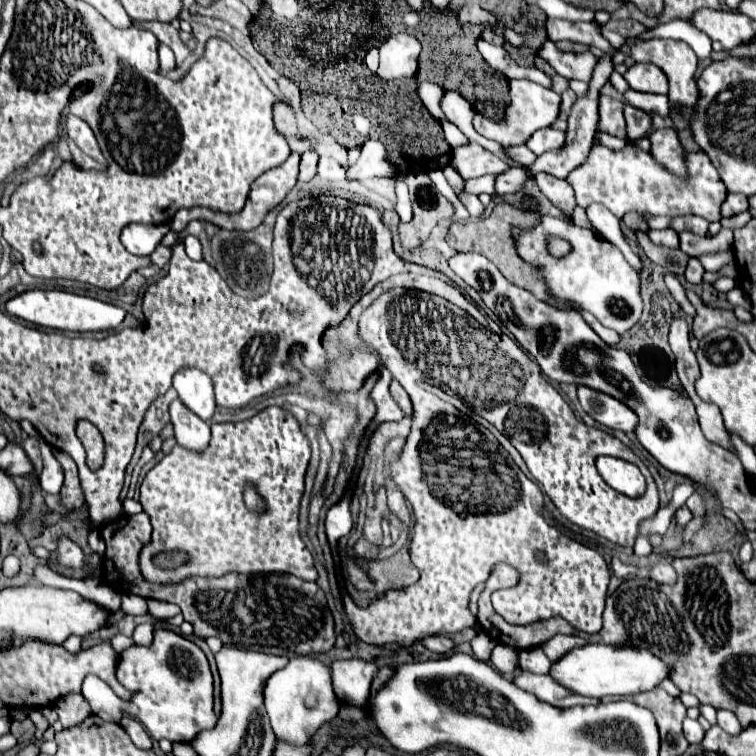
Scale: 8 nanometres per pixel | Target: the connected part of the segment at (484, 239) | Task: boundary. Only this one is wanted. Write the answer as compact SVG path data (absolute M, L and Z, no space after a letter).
M497 204L495 210L487 218L479 218L479 220L471 220L471 222L453 222L449 232L447 232L447 242L457 252L479 252L479 254L483 254L485 258L489 258L501 270L501 274L509 282L517 284L519 288L529 290L539 300L549 300L547 286L545 286L541 274L537 270L533 270L531 266L523 264L523 260L517 256L515 242L513 242L513 236L511 236L513 226L521 226L521 228L527 230L535 222L539 222L539 214L535 214L535 212L523 212L523 210L517 210L509 204Z

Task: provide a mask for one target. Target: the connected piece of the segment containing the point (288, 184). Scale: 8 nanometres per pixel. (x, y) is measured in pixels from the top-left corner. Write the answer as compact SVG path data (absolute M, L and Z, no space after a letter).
M291 152L291 156L281 164L281 166L275 166L271 170L267 170L265 174L261 174L253 184L251 184L251 192L249 192L249 198L247 198L247 204L245 208L239 212L239 214L221 214L221 212L213 212L213 210L205 210L205 208L181 208L169 228L173 232L181 232L191 220L207 220L219 228L225 228L225 230L253 230L257 228L261 222L263 222L263 216L273 210L277 204L283 202L283 198L289 194L289 190L295 186L297 182L297 172L299 172L299 160L301 160L301 154L297 152Z

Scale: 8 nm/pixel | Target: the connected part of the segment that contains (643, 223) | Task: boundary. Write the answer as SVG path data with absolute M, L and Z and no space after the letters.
M629 212L629 214L625 214L623 222L625 222L625 226L629 226L631 230L643 230L643 232L649 232L647 220L645 220L641 214L637 214L637 212Z

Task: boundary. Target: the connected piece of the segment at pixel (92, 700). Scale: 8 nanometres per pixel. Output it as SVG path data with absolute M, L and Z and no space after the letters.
M155 630L153 644L147 648L131 646L131 648L123 650L119 654L117 680L127 690L135 692L131 702L123 702L109 686L104 686L104 682L98 682L98 677L94 675L88 675L82 684L81 692L91 706L91 712L105 722L119 724L121 718L127 714L127 716L139 718L153 740L165 738L169 742L185 742L185 744L189 744L199 732L213 728L217 724L217 716L213 712L213 674L209 670L209 662L199 646L195 646L193 642L189 642L187 638L183 638L171 630Z

